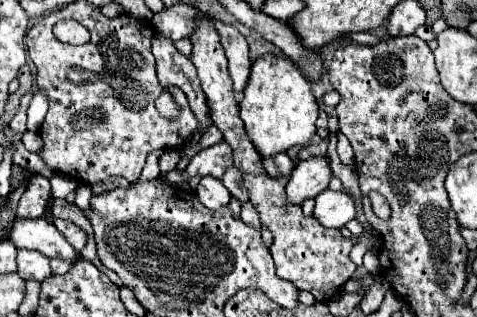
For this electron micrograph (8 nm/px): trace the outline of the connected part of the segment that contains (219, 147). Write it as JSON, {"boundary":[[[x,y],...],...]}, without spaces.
{"boundary":[[[224,141],[202,149],[194,159],[190,159],[190,165],[186,167],[186,171],[178,173],[178,171],[170,171],[166,175],[160,175],[158,179],[162,183],[170,183],[170,185],[178,185],[182,179],[190,179],[190,177],[216,177],[220,179],[224,175],[224,171],[232,167],[232,147]]]}

